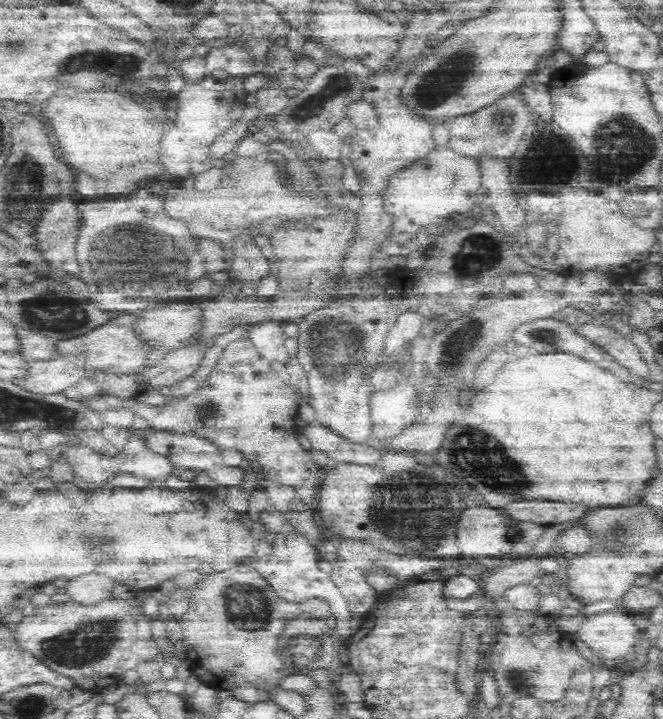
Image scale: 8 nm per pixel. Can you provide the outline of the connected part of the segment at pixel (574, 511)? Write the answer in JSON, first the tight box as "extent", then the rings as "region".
{"extent":[502,502,586,525],"region":[[[514,502],[507,504],[502,513],[518,522],[533,522],[541,525],[564,524],[586,515],[582,504],[564,502]]]}

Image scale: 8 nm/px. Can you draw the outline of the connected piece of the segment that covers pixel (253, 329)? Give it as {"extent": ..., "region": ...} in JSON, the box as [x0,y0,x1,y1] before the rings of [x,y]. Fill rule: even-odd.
{"extent":[243,322,288,362],"region":[[[265,322],[255,325],[243,326],[244,338],[250,340],[250,344],[261,354],[262,357],[271,361],[284,362],[288,353],[283,344],[285,334],[280,323]]]}

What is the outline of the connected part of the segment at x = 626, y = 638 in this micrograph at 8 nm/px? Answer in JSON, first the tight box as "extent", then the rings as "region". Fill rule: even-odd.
{"extent":[573,610,640,665],"region":[[[618,610],[585,619],[573,637],[590,647],[598,659],[615,665],[632,652],[640,636],[633,615]]]}

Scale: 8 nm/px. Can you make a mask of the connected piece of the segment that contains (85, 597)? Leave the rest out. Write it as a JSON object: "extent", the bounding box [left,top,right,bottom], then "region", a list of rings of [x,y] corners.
{"extent":[64,572,115,603],"region":[[[92,572],[69,580],[64,592],[70,595],[74,602],[91,603],[99,602],[112,597],[115,581],[107,574]]]}

